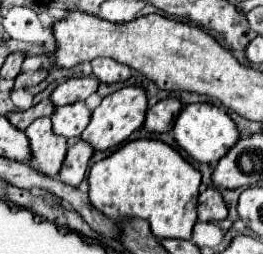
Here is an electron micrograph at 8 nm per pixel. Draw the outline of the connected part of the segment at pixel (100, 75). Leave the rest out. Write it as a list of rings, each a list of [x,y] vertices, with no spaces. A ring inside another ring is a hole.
[[[101,57],[101,59],[93,59],[91,65],[93,65],[93,75],[105,85],[121,83],[121,81],[127,81],[131,77],[131,69],[127,65],[117,63],[115,59]]]

